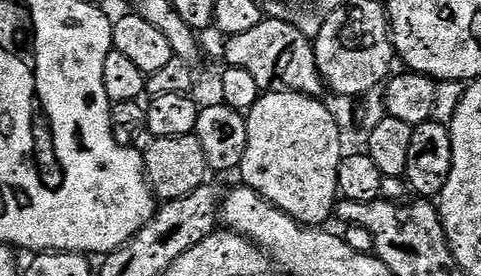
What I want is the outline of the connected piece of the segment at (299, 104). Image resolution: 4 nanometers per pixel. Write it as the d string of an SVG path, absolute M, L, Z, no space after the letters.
M274 88L263 93L246 114L248 148L244 152L240 175L242 174L241 181L245 186L252 188L271 206L280 208L304 226L321 227L329 220L330 214L332 218L340 198L338 169L344 149L342 150L342 134L338 131L338 122L334 119L333 112L318 101L322 100L285 88Z

